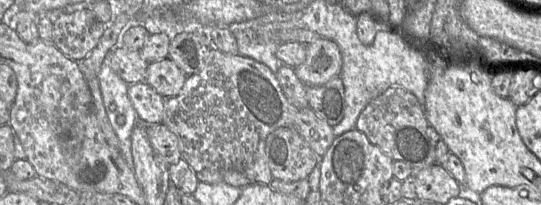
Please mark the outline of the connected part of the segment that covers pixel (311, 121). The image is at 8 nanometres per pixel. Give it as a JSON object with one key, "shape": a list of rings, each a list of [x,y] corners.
{"shape":[[[211,48],[205,58],[203,69],[199,73],[187,76],[184,86],[178,95],[166,98],[162,123],[178,137],[181,158],[189,164],[200,182],[208,184],[223,182],[224,174],[231,170],[242,173],[252,183],[257,184],[269,185],[274,179],[294,182],[304,180],[309,176],[316,166],[318,158],[324,156],[335,138],[333,127],[320,118],[308,105],[306,85],[297,77],[292,67],[283,65],[274,73],[266,65],[251,58],[239,54],[226,54]]]}

